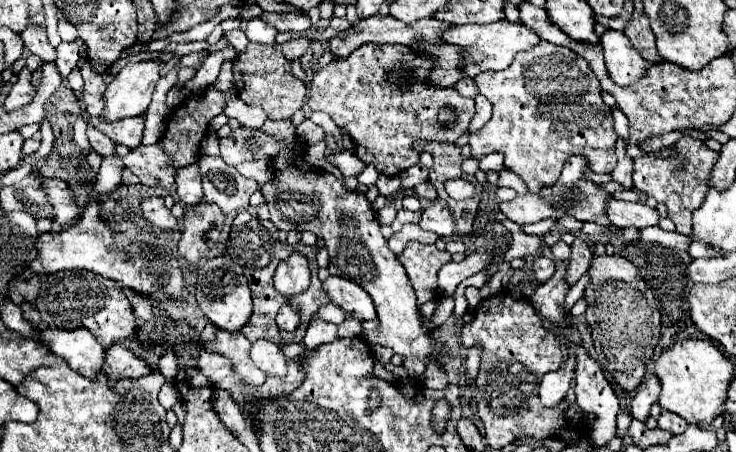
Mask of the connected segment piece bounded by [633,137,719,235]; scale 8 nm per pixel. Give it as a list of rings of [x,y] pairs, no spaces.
[[[681,137],[673,145],[673,155],[667,159],[653,157],[653,155],[641,155],[633,159],[633,187],[649,197],[655,197],[659,203],[665,203],[677,231],[689,235],[693,227],[691,213],[701,207],[709,191],[707,179],[717,157],[719,153],[711,151],[703,141],[697,141],[693,137]]]

